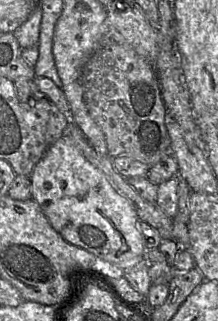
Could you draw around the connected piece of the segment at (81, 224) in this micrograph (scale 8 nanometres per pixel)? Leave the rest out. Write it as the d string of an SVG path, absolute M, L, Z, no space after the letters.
M63 135L56 142L50 145L42 157L42 159L36 163L31 175L29 176L31 180L31 195L33 200L35 200L41 207L43 213L49 220L51 226L69 243L76 245L88 252L94 254L97 258L104 261L108 261L117 267L121 268L123 271L129 267L137 264L143 257L146 250L145 240L138 228L138 216L137 213L130 203L130 201L123 195L118 193L114 187L111 185L106 176L93 164L91 164L82 154L82 152L69 140L68 137Z

